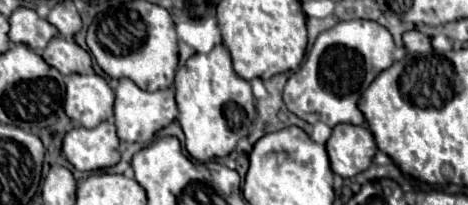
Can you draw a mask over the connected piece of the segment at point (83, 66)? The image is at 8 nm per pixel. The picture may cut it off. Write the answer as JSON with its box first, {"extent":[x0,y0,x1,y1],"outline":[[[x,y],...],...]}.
{"extent":[41,38,91,74],"outline":[[[53,38],[45,50],[41,50],[41,58],[49,62],[49,66],[61,70],[61,74],[91,74],[91,54],[85,52],[77,42],[65,38]]]}

